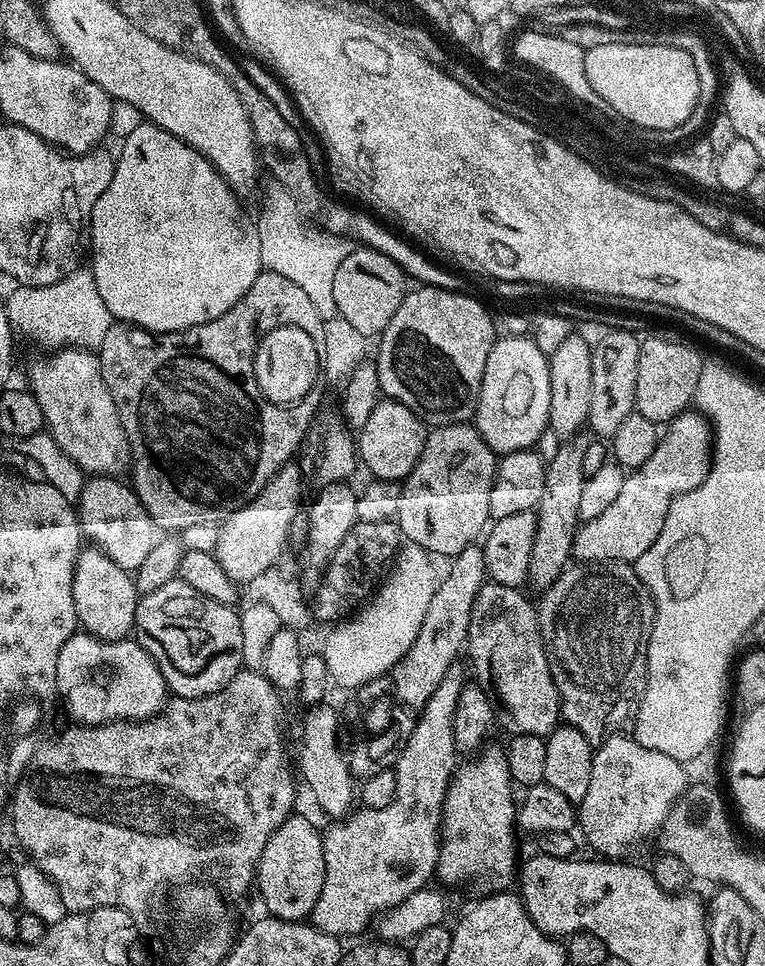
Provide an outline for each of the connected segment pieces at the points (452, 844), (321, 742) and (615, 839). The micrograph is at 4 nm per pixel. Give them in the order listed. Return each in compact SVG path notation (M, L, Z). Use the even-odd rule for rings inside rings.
M503 751L492 752L489 756L485 754L477 755L469 764L461 763L457 767L456 771L452 774L452 780L448 784L448 793L444 799L444 811L442 813L442 819L440 821L440 853L438 854L438 860L436 862L435 875L440 876L439 883L444 884L468 884L471 880L484 879L484 884L488 887L488 890L504 890L509 887L508 884L513 883L514 873L518 868L518 860L516 864L516 836L518 837L518 804L514 799L512 801L512 790L514 790L514 783L510 773L508 773L508 762L506 755Z
M328 702L313 704L307 709L304 721L300 724L300 764L298 760L298 776L306 787L312 791L316 804L328 818L343 818L353 811L354 805L354 773L350 767L349 757L344 757L340 749L340 720L336 717L337 709Z
M624 735L610 736L595 745L590 766L590 787L586 790L586 798L578 806L578 828L584 831L589 846L596 851L593 853L614 861L627 857L624 855L635 844L650 839L652 835L653 839L663 829L670 810L690 784L681 761L670 758L670 754L642 746L631 735Z

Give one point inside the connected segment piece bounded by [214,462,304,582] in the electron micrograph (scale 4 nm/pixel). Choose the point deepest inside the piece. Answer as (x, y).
(251, 539)

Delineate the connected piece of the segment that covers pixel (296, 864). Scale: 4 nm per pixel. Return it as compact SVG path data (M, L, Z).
M293 814L270 834L262 850L260 860L256 863L255 887L260 887L260 896L264 899L263 911L279 920L304 922L322 894L322 882L326 874L324 861L324 837L321 829L315 828L304 816Z

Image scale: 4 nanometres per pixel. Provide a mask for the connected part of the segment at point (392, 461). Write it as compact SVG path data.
M381 399L366 418L366 426L358 429L358 460L373 473L377 480L403 482L414 470L418 458L424 449L426 425L406 406L397 400Z

